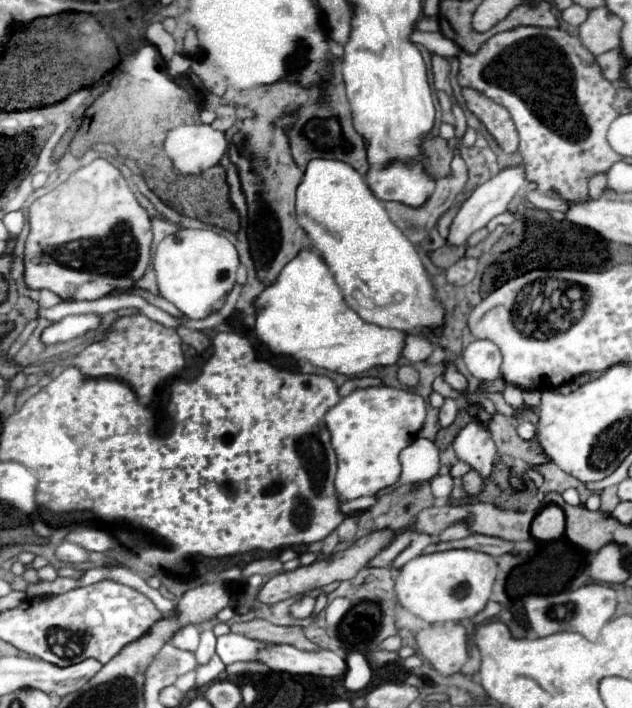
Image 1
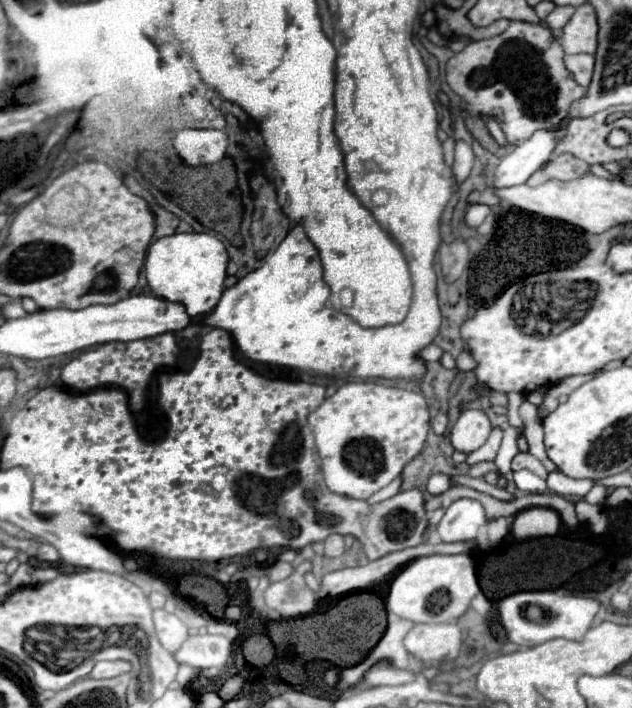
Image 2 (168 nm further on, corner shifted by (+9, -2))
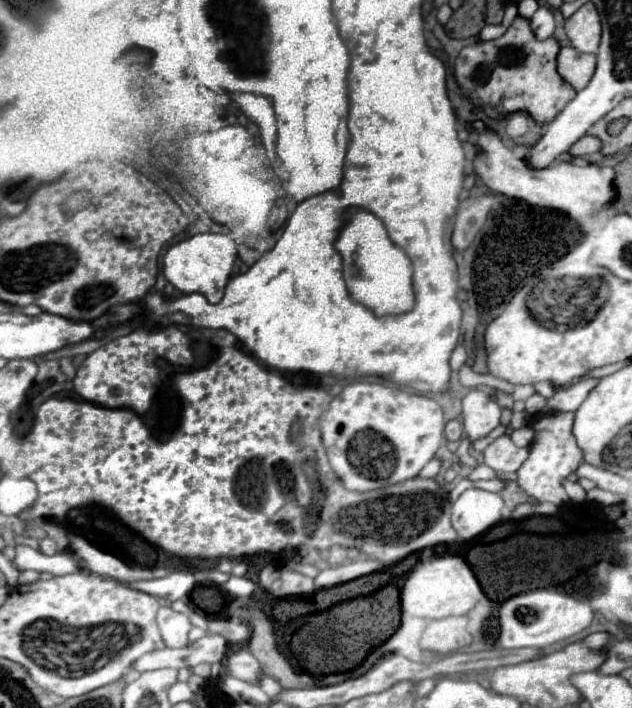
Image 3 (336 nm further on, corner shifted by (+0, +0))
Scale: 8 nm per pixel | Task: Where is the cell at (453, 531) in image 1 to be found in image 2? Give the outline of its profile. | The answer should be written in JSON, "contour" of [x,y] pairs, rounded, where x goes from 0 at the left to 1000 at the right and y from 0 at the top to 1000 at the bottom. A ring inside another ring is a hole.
{"contour":[[[729,703],[707,718],[704,729],[691,740],[691,754],[701,766],[748,766],[758,746],[764,746],[771,737],[774,734],[761,709]]]}

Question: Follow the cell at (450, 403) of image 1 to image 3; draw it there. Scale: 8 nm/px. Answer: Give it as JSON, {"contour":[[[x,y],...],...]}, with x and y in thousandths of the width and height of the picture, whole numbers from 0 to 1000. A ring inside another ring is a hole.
{"contour":[[[712,593],[712,596],[706,599],[703,613],[706,613],[706,621],[712,621],[712,624],[728,621],[728,619],[731,619],[731,599],[728,599],[728,593]]]}

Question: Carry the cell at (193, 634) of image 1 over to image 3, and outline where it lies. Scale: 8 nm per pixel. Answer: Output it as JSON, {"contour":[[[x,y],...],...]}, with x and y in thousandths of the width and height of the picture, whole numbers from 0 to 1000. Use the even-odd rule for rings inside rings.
{"contour":[[[256,856],[250,862],[250,884],[253,884],[253,893],[256,893],[263,912],[288,915],[297,910],[297,893],[304,884],[301,884],[294,867],[275,864],[272,859]]]}

